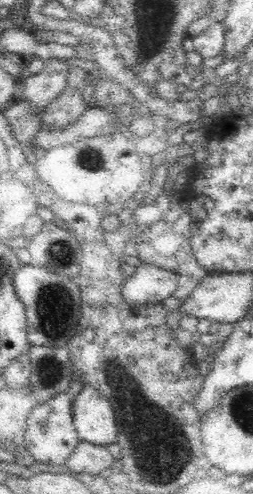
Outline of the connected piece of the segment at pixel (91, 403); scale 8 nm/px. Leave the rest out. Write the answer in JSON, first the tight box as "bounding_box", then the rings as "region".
{"bounding_box":[73,385,119,446],"region":[[[85,385],[73,401],[73,421],[80,441],[107,446],[119,438],[111,402],[90,385]]]}

